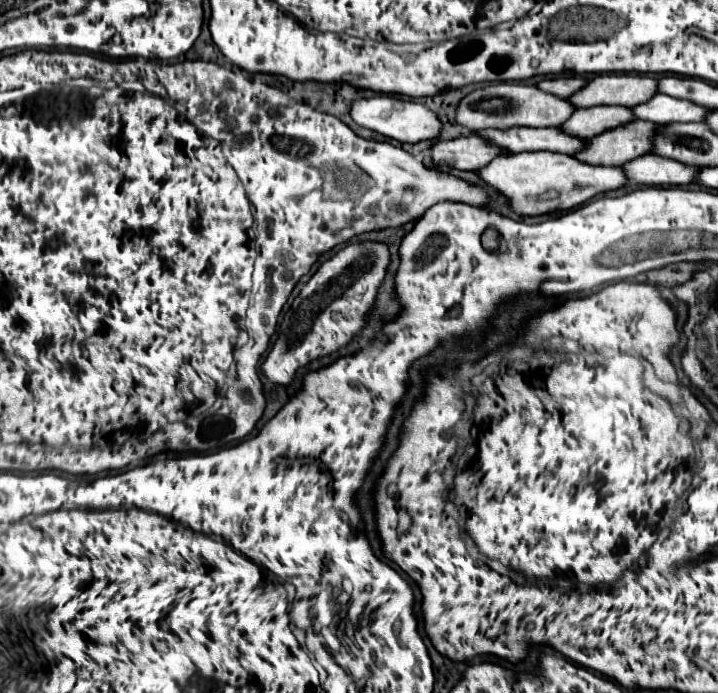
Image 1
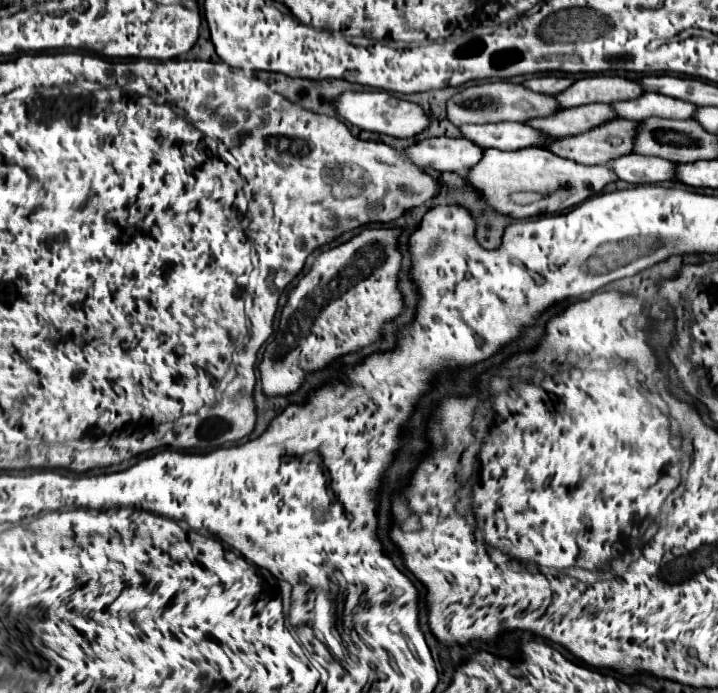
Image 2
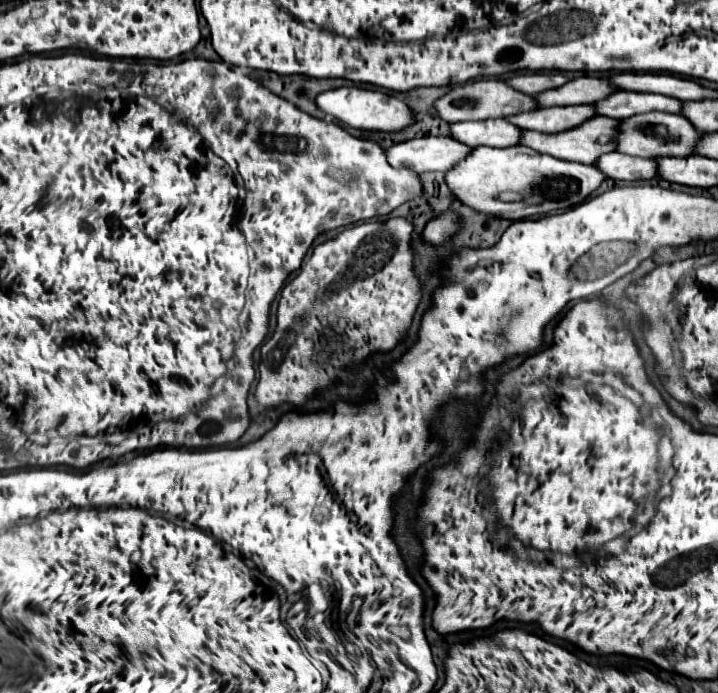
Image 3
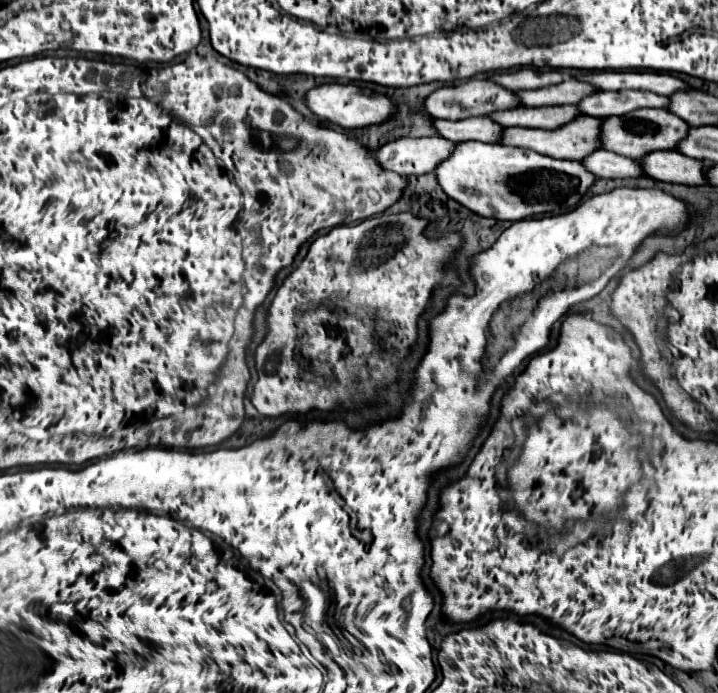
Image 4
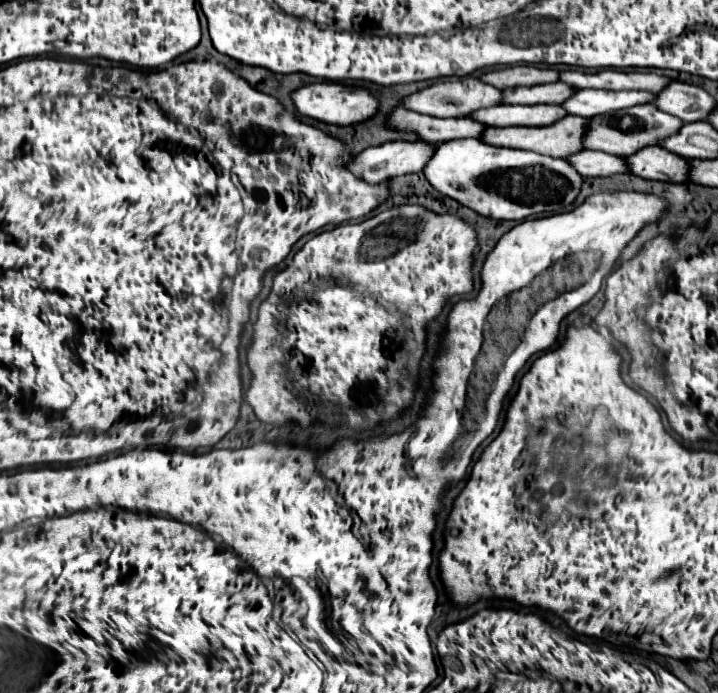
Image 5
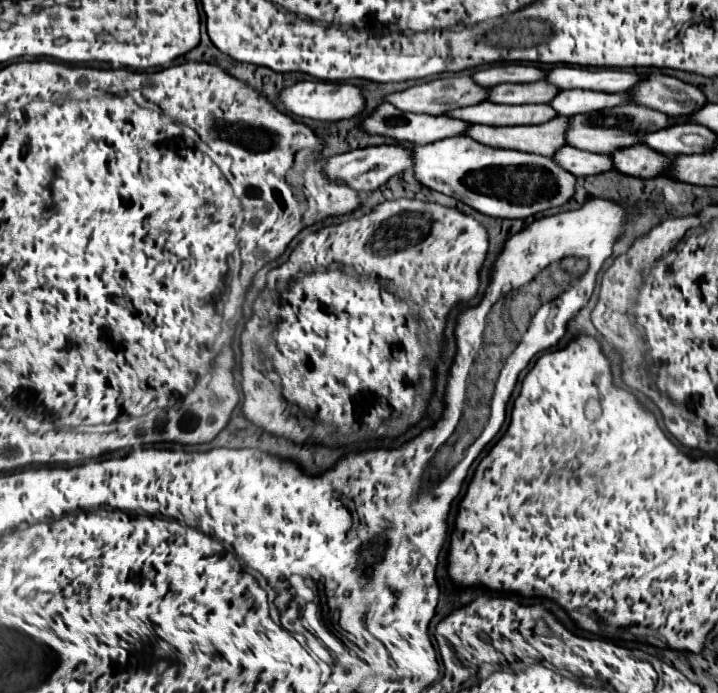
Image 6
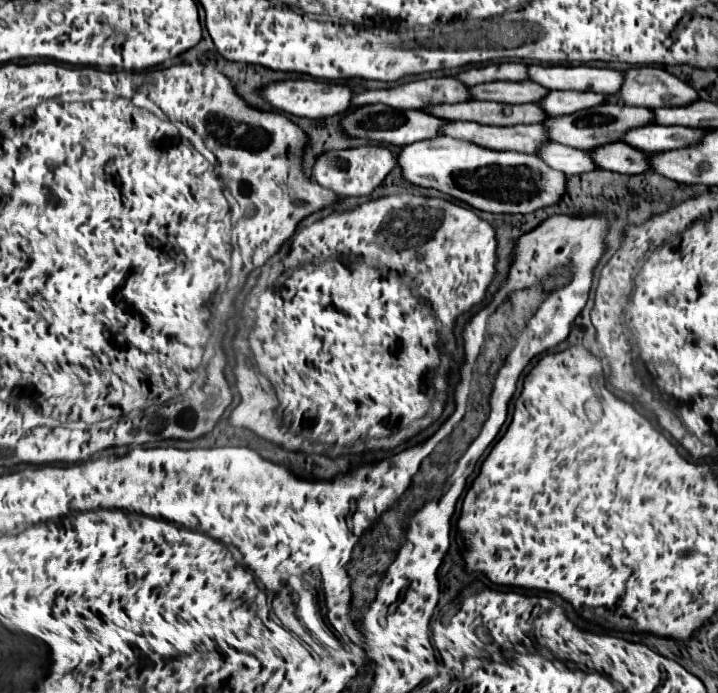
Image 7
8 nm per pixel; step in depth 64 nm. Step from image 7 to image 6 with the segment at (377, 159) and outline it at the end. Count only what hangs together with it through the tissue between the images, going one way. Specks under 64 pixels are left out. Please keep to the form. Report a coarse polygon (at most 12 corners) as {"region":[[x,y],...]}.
{"region":[[358,148],[324,160],[324,176],[374,192],[412,168],[410,148]]}

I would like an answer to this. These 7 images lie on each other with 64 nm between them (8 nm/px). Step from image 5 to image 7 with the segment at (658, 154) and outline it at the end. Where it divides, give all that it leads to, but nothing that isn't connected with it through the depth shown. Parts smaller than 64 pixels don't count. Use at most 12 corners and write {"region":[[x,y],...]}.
{"region":[[610,142],[590,150],[598,168],[610,172],[642,174],[648,154]]}

